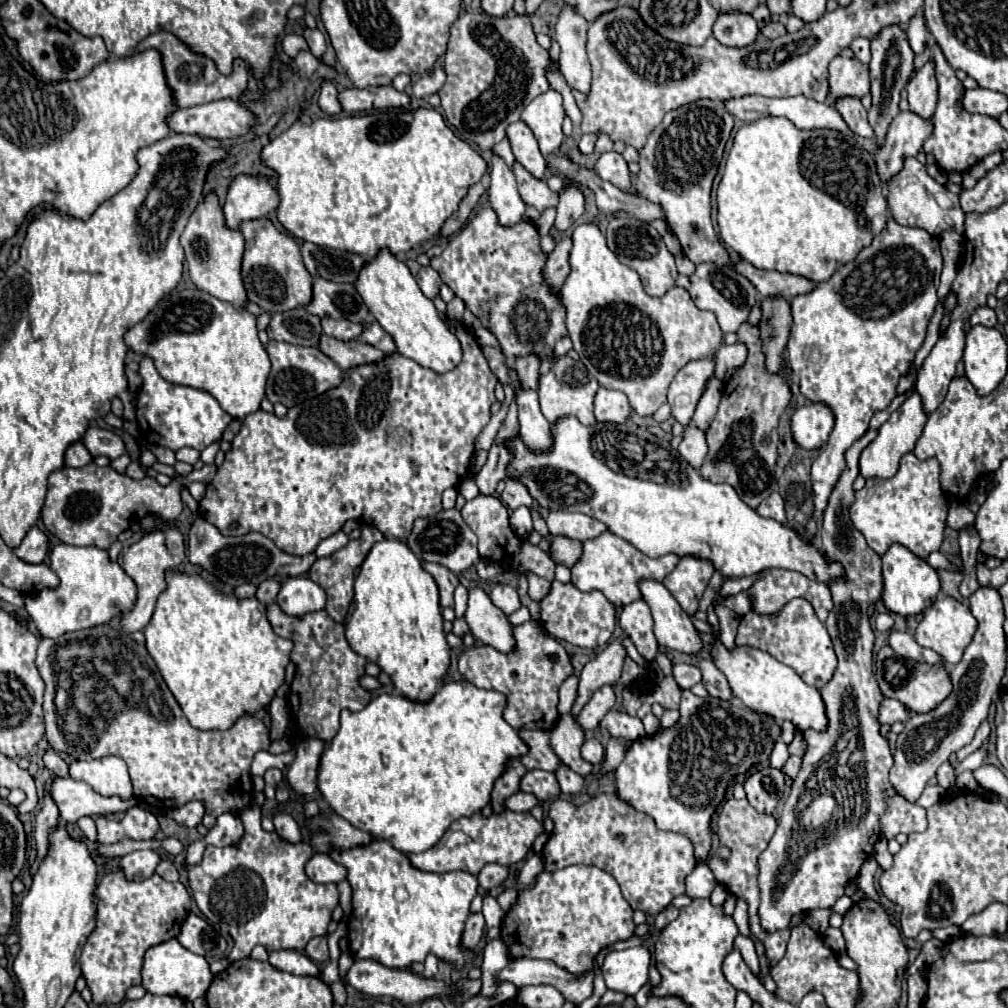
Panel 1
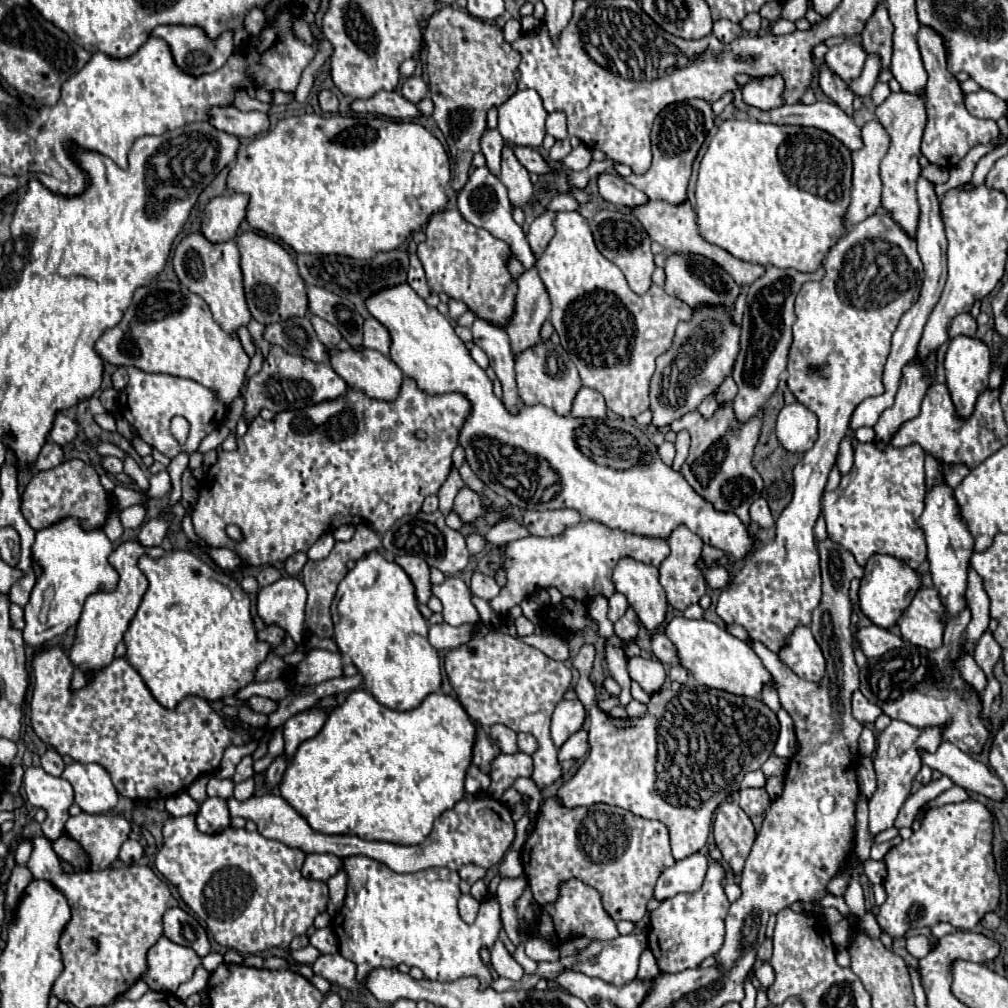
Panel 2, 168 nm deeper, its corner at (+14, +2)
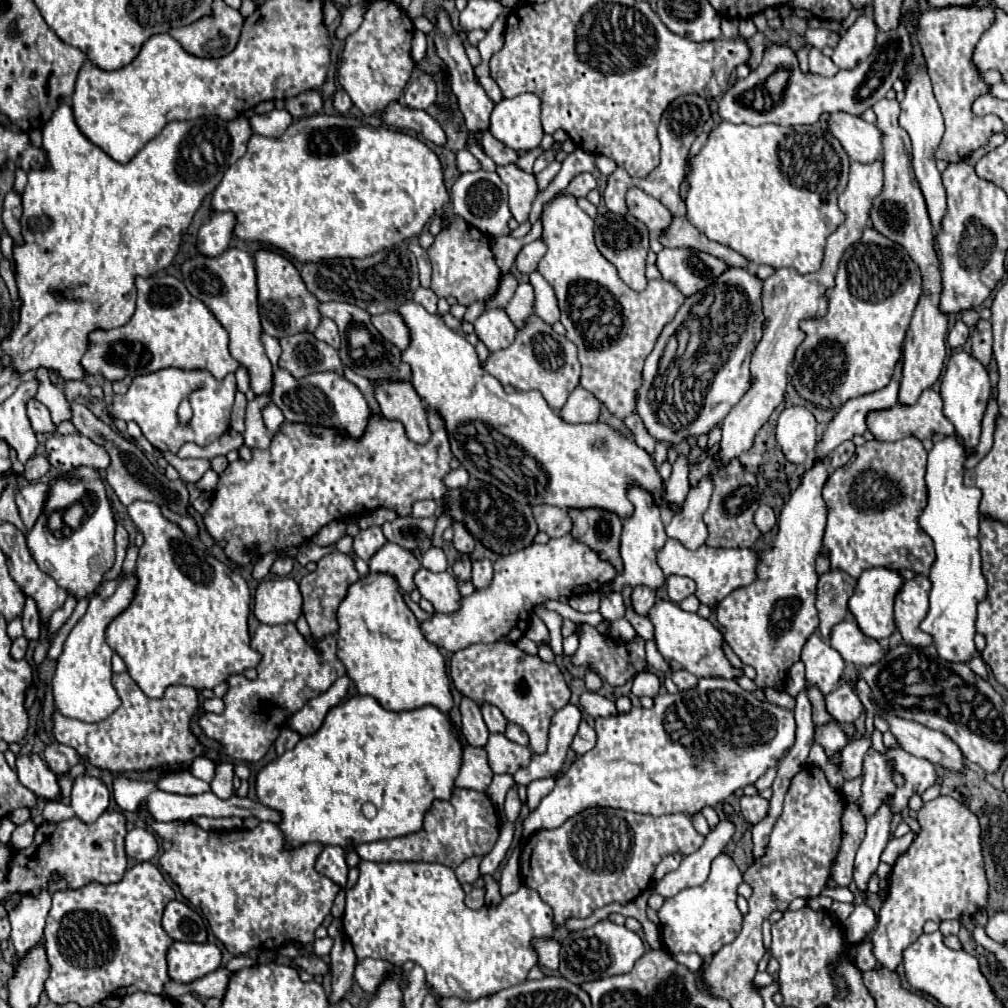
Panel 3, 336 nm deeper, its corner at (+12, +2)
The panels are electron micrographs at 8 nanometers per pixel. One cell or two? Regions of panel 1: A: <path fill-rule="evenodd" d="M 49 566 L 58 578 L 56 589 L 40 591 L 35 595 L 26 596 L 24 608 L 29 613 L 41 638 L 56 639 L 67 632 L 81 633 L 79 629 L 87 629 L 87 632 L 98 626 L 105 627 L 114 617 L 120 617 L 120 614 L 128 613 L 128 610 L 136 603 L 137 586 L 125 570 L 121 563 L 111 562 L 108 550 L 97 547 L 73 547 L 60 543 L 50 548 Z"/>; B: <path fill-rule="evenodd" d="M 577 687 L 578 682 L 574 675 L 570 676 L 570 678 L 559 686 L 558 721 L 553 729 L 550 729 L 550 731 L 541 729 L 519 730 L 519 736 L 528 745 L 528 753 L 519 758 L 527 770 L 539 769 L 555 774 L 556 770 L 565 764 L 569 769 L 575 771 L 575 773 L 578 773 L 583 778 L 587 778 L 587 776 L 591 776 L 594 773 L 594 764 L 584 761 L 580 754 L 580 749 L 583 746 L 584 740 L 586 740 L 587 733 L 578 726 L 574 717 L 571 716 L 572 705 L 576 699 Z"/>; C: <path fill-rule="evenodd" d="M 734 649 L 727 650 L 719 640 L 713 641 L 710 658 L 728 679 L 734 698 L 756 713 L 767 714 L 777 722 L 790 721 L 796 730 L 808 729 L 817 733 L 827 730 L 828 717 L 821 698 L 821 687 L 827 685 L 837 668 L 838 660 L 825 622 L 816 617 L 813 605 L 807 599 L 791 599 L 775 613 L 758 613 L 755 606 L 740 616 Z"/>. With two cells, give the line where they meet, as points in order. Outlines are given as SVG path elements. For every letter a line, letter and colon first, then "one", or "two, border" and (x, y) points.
A: one
B: two, border (550, 731), (549, 744), (551, 750), (563, 763)
C: two, border (736, 646), (748, 646), (768, 652), (780, 662), (790, 666), (808, 684), (819, 689)

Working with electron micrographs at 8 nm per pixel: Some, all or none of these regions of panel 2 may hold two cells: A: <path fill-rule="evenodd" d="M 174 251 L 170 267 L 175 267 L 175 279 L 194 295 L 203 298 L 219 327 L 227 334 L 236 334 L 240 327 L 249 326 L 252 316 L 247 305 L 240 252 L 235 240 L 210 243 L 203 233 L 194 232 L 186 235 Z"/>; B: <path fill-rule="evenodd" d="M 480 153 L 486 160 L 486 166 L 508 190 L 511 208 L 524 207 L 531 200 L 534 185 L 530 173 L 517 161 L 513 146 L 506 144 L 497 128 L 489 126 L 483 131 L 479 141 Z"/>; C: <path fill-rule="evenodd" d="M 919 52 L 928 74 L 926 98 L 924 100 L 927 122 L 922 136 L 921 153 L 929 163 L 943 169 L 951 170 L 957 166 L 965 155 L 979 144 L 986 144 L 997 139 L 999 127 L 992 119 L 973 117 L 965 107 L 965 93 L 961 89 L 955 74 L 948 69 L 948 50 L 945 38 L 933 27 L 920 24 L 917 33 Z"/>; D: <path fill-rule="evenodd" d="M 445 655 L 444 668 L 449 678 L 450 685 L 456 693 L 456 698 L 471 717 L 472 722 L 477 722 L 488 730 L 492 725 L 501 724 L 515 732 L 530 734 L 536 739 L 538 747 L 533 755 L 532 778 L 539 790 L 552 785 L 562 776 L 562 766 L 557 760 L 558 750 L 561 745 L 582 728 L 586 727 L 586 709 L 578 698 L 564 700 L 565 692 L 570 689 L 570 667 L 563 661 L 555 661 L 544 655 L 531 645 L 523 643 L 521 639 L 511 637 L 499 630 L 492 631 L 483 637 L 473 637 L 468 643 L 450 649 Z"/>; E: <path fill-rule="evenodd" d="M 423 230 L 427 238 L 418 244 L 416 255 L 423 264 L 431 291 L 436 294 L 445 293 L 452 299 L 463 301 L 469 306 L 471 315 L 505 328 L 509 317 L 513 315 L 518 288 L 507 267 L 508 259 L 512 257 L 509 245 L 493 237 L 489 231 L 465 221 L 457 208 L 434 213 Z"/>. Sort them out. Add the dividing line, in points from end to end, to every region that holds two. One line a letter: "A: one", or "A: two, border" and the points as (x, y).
A: one
B: two, border (506, 144), (501, 149), (498, 176)
C: one
D: two, border (563, 700), (554, 708), (549, 721), (549, 735), (552, 743), (558, 749)
E: one

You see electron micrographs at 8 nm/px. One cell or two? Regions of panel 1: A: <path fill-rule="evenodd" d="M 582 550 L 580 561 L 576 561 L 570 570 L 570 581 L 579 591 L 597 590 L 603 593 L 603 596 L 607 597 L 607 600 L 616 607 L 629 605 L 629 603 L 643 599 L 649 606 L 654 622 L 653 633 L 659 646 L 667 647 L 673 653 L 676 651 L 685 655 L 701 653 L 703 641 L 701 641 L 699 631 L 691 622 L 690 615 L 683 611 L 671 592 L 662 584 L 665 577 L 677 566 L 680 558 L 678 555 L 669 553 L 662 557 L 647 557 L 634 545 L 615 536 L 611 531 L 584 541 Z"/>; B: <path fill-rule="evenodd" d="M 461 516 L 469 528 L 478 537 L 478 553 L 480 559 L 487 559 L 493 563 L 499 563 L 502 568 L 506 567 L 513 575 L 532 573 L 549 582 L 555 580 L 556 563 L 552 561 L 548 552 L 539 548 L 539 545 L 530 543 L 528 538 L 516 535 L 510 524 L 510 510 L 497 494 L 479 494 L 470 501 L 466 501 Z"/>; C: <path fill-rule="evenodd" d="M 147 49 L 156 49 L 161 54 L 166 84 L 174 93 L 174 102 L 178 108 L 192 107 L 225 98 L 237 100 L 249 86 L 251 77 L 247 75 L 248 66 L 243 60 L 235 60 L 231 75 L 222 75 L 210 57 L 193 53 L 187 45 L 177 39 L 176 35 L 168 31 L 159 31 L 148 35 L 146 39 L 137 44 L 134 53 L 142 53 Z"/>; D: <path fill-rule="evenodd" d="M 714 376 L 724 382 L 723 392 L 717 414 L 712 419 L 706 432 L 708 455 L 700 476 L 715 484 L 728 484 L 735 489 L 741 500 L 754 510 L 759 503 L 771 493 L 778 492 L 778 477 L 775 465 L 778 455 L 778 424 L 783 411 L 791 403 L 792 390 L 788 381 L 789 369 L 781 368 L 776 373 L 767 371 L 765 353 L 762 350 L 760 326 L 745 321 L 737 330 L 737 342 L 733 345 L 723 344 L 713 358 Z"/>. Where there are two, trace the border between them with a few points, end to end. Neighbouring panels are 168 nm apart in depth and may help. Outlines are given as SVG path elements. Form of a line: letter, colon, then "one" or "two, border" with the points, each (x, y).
A: two, border (661, 583), (656, 580), (643, 580), (639, 584), (639, 590), (643, 598)
B: one
C: one
D: two, border (737, 342), (740, 342), (745, 348), (745, 360), (731, 371), (728, 379), (724, 382)

